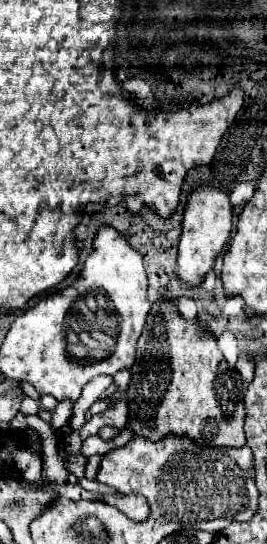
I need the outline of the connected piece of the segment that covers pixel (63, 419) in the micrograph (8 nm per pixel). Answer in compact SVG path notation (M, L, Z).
M61 400L59 406L55 408L53 412L53 418L51 418L51 430L53 434L59 434L61 428L65 428L69 424L69 418L71 418L71 410L73 410L73 404Z

